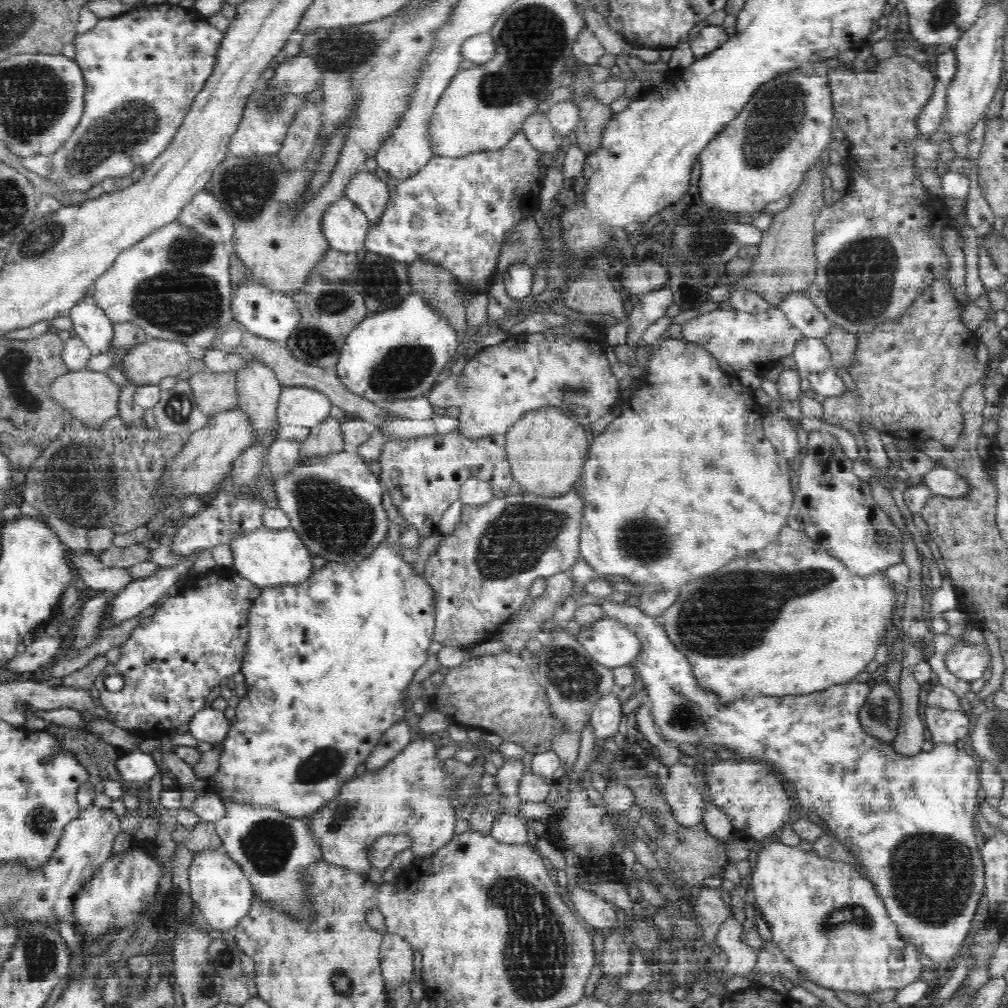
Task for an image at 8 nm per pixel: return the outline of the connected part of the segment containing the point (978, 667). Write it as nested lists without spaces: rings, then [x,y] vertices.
[[[962,637],[946,656],[946,667],[950,673],[969,683],[982,678],[990,666],[990,649],[986,645],[964,645]]]

